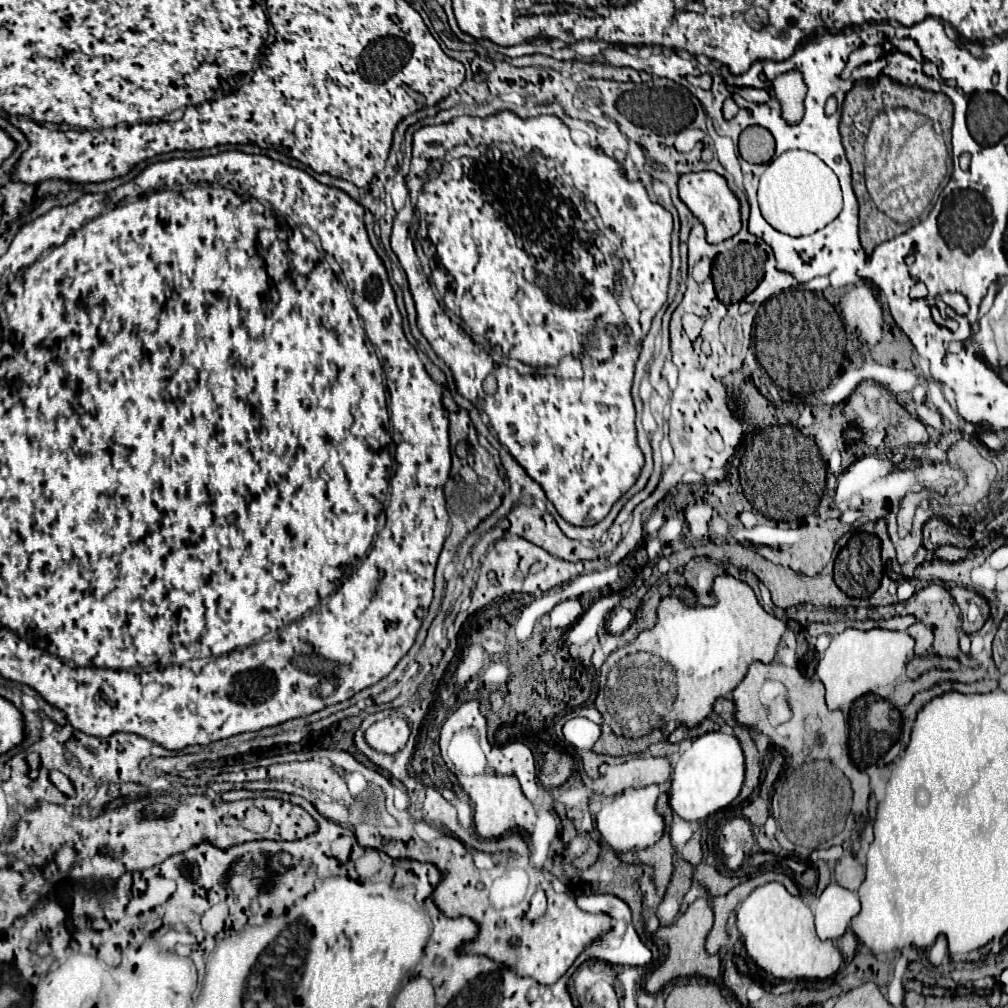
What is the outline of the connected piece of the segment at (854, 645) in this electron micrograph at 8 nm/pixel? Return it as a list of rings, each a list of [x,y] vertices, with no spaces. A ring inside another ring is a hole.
[[[847,628],[841,634],[831,638],[831,646],[819,660],[815,676],[823,682],[827,690],[829,710],[847,712],[849,706],[867,692],[879,692],[901,678],[905,672],[909,656],[913,656],[915,640],[907,632],[887,632],[887,630],[851,630]]]

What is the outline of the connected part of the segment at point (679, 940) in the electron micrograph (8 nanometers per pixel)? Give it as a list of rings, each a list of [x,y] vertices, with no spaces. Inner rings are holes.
[[[707,896],[695,900],[685,914],[681,914],[671,926],[667,928],[659,928],[655,932],[657,938],[661,938],[669,952],[667,952],[667,960],[647,978],[645,982],[645,990],[655,994],[659,992],[669,980],[677,978],[677,976],[693,976],[693,974],[699,974],[699,976],[705,976],[705,978],[717,978],[719,972],[721,972],[721,964],[719,964],[719,956],[709,956],[705,952],[705,936],[707,932],[711,930],[711,924],[713,924],[713,912],[711,912],[711,904],[707,900]]]

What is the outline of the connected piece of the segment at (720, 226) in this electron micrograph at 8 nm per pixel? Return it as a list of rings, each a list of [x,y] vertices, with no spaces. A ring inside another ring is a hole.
[[[691,172],[691,174],[681,174],[677,180],[679,186],[679,198],[681,202],[693,212],[693,216],[705,226],[707,232],[707,242],[709,244],[719,244],[731,236],[735,236],[741,230],[741,218],[739,218],[739,200],[735,194],[729,190],[727,182],[723,176],[717,172]]]

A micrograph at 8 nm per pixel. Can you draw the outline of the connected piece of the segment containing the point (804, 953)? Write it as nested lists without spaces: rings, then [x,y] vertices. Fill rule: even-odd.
[[[779,882],[755,888],[737,908],[735,924],[751,960],[779,980],[829,978],[841,966],[841,952],[835,944],[831,940],[819,940],[811,908],[793,898]]]

